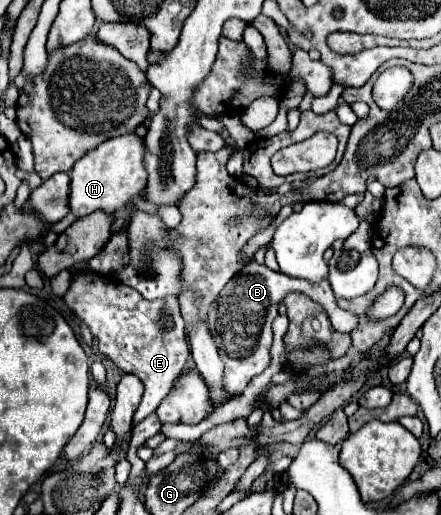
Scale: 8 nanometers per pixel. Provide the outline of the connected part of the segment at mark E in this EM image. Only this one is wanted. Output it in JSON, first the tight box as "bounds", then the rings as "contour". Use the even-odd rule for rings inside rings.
{"bounds":[63,269,189,425],"contour":[[[89,269],[73,273],[69,291],[65,293],[63,301],[79,319],[91,327],[99,351],[119,369],[133,373],[143,381],[145,393],[133,415],[133,425],[155,413],[159,403],[169,395],[173,381],[185,369],[189,357],[185,321],[179,311],[179,301],[173,295],[167,299],[147,301],[139,295],[139,291],[119,283],[115,277],[99,275]]]}

